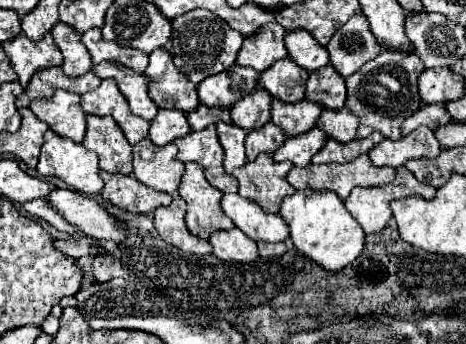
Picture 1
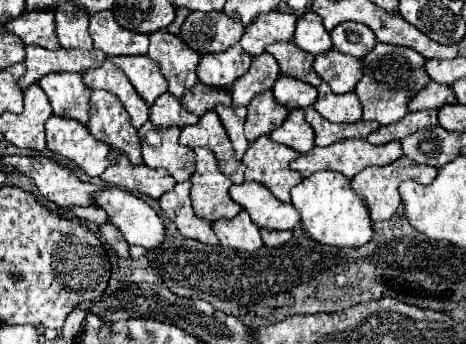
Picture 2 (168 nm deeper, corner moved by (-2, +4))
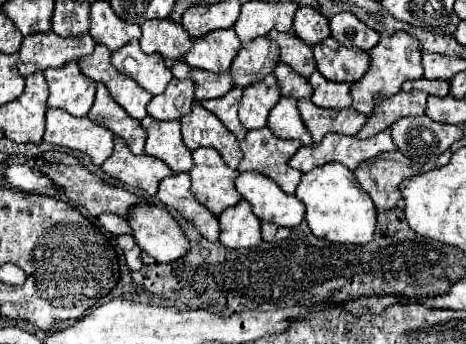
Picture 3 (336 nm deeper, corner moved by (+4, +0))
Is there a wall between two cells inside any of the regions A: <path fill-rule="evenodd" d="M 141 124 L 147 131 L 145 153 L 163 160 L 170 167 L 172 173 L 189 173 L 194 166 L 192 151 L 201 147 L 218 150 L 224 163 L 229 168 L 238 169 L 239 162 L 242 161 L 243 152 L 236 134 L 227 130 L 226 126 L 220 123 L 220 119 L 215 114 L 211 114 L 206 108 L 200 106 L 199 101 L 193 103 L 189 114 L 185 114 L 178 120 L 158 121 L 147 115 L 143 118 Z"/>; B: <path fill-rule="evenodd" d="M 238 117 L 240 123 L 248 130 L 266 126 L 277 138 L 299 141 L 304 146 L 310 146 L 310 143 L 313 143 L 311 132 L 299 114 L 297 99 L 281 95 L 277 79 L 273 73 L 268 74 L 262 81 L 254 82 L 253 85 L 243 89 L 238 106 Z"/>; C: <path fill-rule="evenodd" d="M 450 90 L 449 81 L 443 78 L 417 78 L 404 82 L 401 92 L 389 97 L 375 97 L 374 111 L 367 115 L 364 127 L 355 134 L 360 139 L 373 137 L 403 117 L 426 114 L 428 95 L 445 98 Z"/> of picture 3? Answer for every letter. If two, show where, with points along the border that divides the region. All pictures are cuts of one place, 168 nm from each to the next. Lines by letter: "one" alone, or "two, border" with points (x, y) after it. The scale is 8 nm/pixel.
A: two, border (180, 119), (180, 134), (183, 143), (191, 151)
B: two, border (281, 95), (269, 109), (266, 125)
C: two, border (401, 91), (419, 89), (428, 94)

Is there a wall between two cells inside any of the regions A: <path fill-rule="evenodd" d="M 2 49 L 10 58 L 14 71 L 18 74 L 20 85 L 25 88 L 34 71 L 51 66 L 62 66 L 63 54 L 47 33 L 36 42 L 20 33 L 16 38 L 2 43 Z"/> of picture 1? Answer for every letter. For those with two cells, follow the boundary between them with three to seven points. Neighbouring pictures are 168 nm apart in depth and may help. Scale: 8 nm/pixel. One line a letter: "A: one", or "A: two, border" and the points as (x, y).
A: one

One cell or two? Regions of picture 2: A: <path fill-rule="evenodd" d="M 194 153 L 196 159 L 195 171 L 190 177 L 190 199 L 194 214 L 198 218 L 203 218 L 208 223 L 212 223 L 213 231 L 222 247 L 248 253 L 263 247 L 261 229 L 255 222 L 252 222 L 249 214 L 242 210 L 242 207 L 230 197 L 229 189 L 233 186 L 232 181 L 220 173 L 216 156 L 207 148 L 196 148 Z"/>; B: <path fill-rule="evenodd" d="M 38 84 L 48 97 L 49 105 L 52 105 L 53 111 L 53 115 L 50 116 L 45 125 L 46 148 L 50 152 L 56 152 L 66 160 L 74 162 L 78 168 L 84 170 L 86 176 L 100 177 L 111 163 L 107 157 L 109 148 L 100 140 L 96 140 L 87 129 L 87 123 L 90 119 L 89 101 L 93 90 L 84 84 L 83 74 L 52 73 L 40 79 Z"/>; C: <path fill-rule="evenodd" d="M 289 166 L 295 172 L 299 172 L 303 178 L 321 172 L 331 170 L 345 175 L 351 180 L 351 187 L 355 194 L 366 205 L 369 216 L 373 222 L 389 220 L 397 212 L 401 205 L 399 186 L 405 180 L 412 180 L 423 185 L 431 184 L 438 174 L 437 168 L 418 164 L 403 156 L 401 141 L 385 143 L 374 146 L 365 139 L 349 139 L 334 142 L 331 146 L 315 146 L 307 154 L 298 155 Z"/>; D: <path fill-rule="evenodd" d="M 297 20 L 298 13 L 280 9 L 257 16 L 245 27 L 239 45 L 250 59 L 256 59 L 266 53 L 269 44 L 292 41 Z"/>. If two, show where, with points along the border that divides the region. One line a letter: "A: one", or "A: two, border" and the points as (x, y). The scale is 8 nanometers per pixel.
A: two, border (241, 209), (234, 217), (216, 219), (212, 223)
B: two, border (53, 115), (70, 117), (86, 125)
C: two, border (402, 156), (386, 165), (370, 165), (365, 167), (350, 179)
D: one

